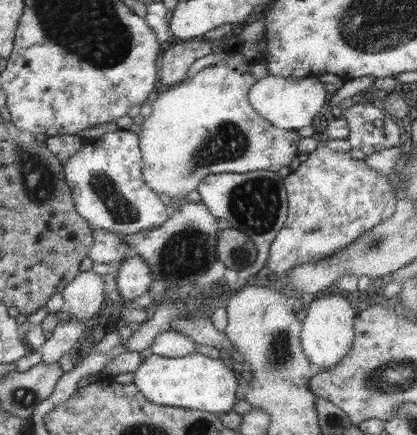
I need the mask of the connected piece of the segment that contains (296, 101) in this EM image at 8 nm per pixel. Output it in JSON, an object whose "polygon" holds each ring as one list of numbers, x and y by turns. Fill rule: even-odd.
{"polygon":[[271,75,257,80,257,83,249,90,249,101,257,113,267,119,269,123,279,129,296,131,301,127,311,125,313,117,325,105,325,95,327,93,323,89,323,83,319,83,317,77,295,79,295,77]]}

